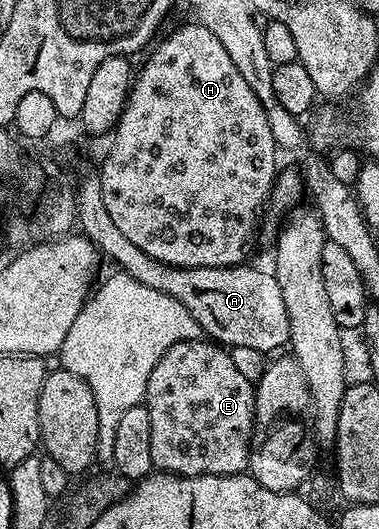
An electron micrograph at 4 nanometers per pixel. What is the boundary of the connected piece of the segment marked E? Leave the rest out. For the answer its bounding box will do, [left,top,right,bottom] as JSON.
[147,338,255,475]

